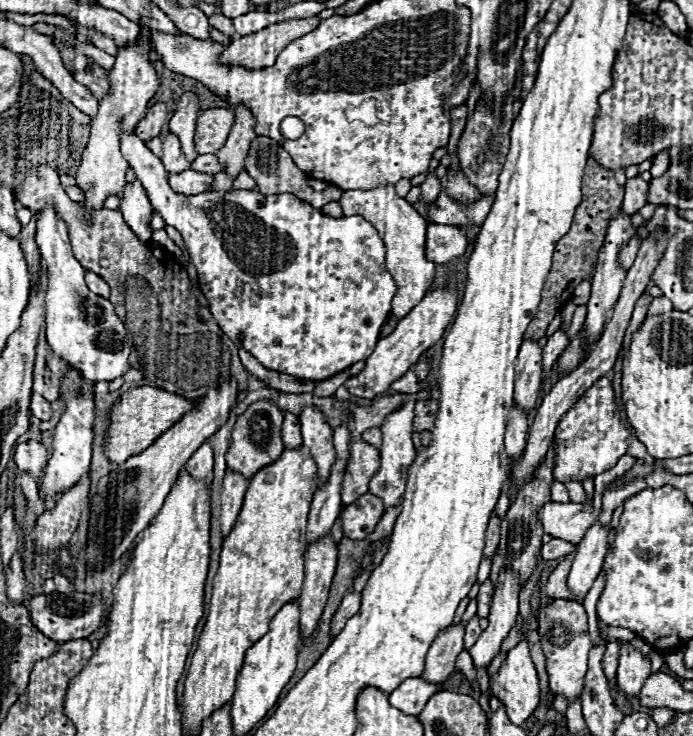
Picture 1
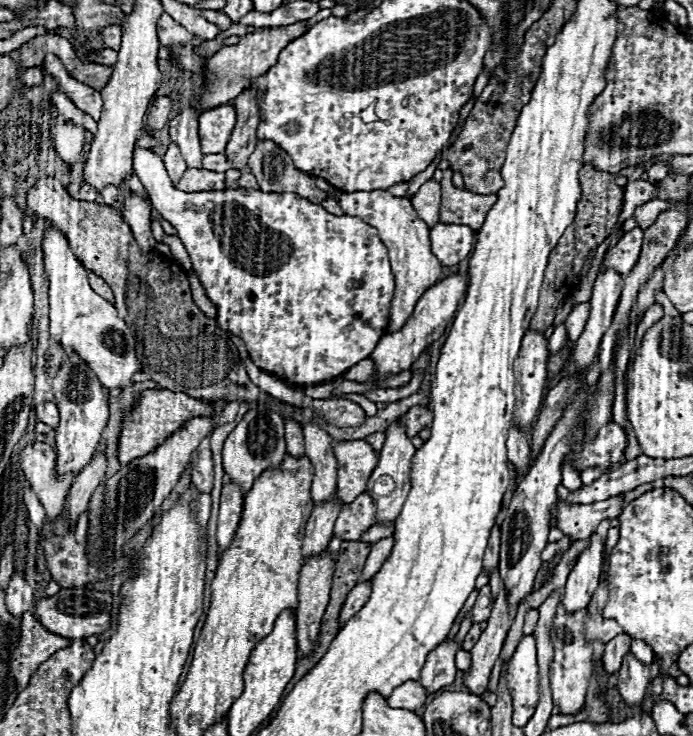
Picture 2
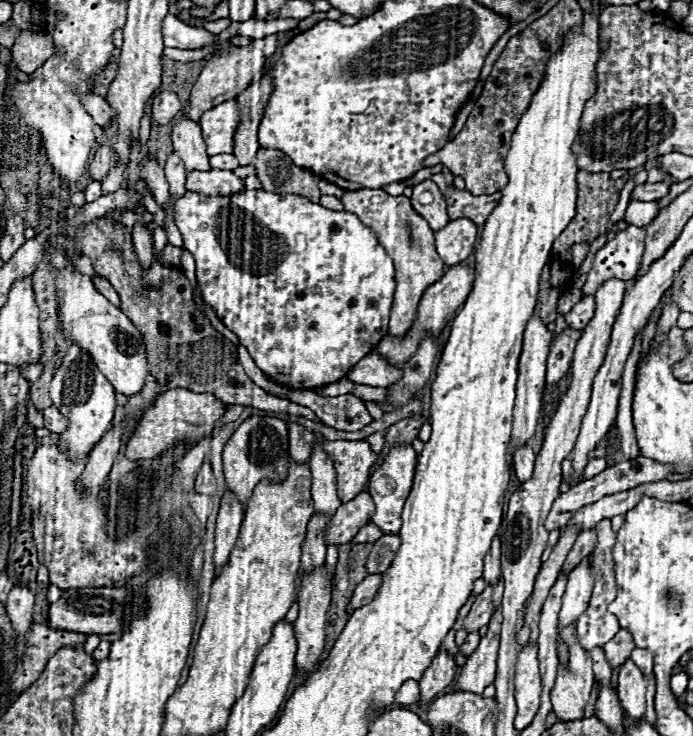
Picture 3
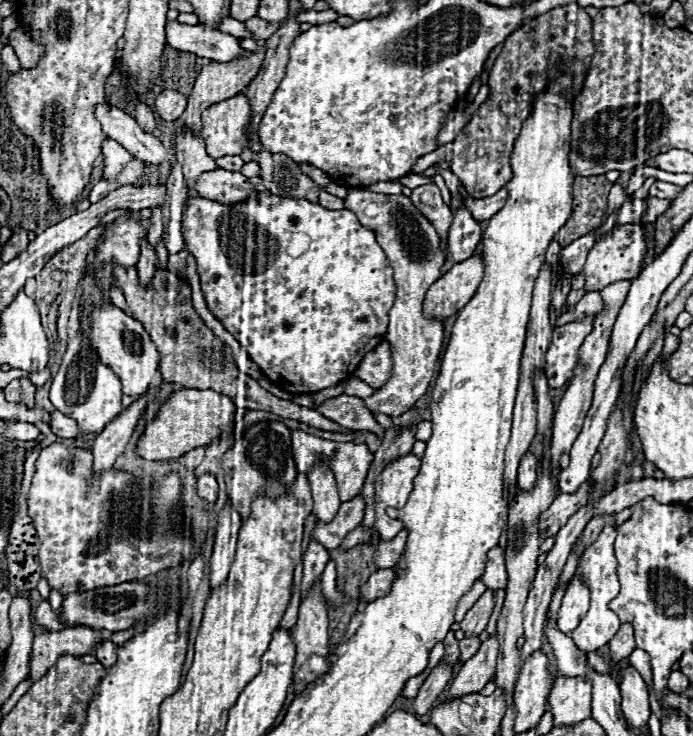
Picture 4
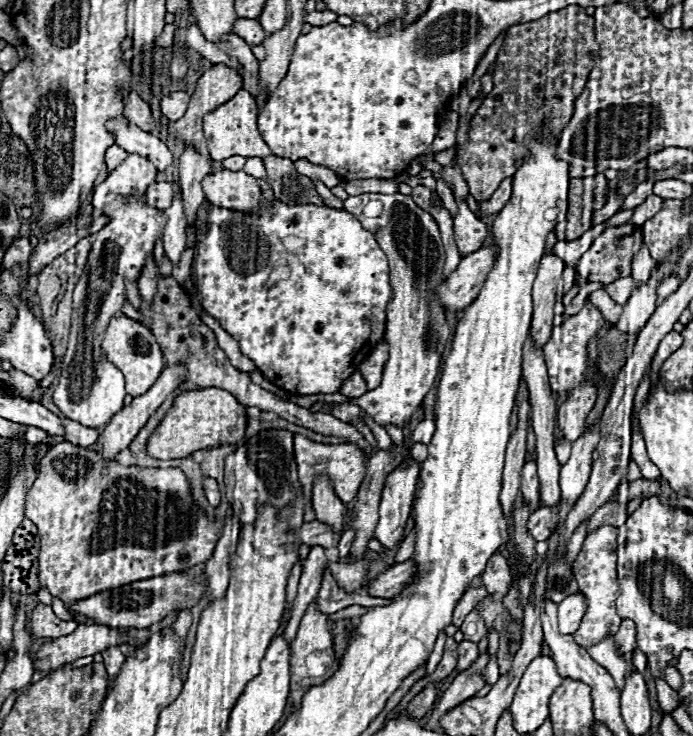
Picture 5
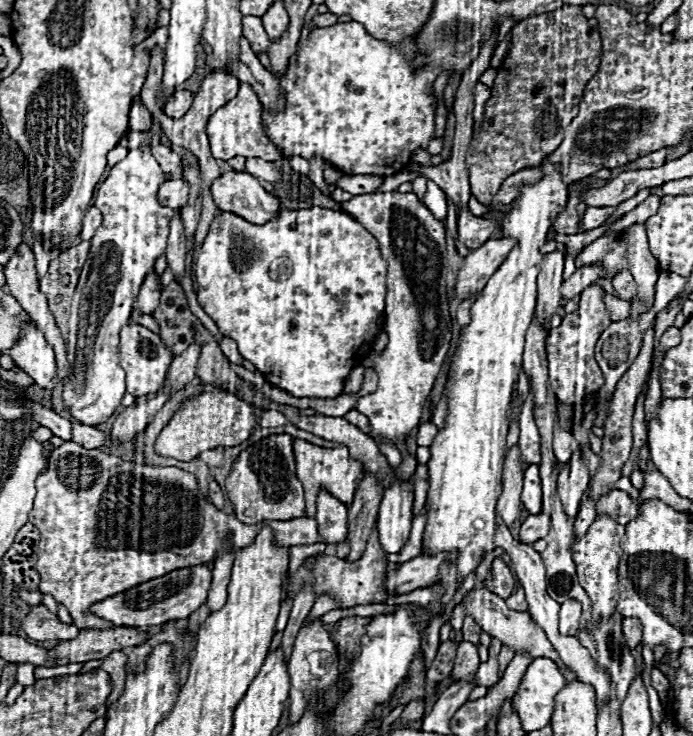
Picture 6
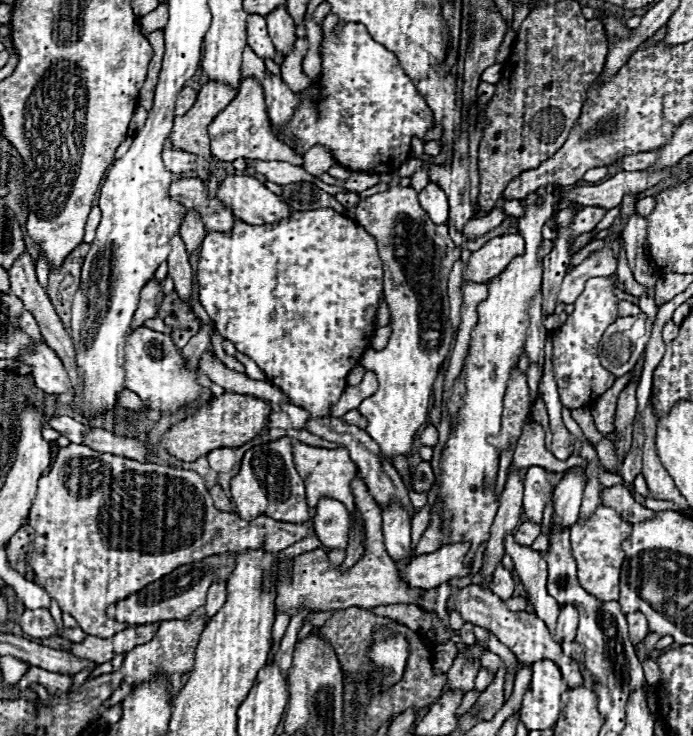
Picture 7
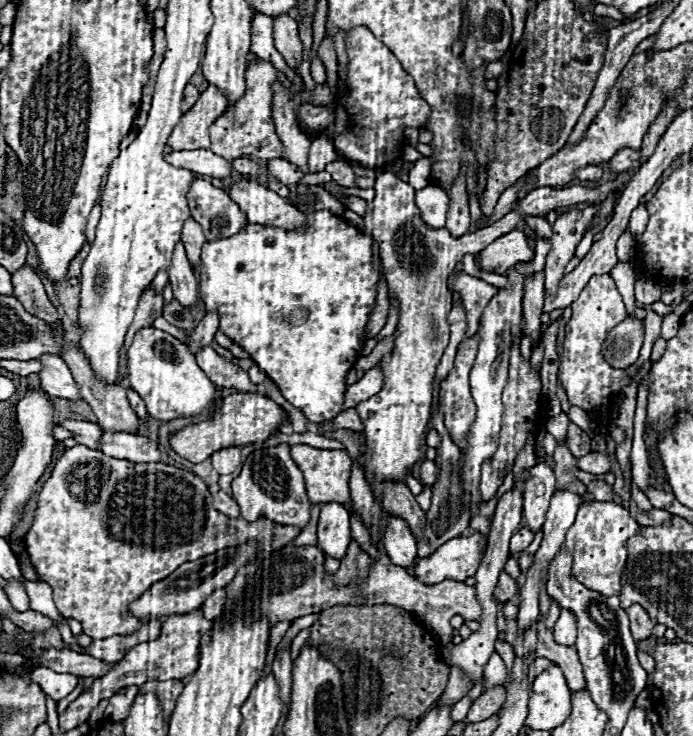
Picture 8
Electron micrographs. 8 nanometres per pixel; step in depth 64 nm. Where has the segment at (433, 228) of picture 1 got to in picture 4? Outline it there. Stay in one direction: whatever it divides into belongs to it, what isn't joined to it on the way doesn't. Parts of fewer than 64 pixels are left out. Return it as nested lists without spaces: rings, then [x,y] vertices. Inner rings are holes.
[[[460,206],[448,230],[448,236],[440,240],[440,248],[454,262],[462,262],[476,252],[480,238],[482,238],[480,224],[470,216],[470,212],[464,206]]]

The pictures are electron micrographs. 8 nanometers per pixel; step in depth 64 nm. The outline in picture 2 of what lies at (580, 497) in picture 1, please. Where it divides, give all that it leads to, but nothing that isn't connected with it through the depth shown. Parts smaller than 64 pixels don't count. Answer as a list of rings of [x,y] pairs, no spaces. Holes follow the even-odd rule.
[[[564,468],[564,470],[562,470],[562,484],[564,484],[570,492],[580,490],[580,486],[582,486],[580,476],[578,476],[576,472],[572,472],[572,468]]]

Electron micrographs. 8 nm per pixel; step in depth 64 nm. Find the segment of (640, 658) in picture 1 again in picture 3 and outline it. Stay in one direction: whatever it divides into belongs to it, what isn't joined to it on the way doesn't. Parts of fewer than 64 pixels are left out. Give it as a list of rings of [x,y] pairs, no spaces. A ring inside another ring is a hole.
[[[628,658],[620,668],[616,690],[626,714],[634,720],[642,720],[646,712],[646,684],[648,676]]]

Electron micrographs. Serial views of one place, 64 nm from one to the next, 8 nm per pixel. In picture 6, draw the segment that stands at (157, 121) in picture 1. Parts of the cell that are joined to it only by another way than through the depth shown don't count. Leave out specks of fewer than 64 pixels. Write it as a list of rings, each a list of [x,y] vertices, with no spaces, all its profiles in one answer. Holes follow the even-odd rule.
[[[188,90],[174,92],[174,96],[164,106],[164,114],[170,116],[170,118],[182,118],[186,114],[186,110],[190,108],[192,98],[194,98],[194,94],[188,92]]]

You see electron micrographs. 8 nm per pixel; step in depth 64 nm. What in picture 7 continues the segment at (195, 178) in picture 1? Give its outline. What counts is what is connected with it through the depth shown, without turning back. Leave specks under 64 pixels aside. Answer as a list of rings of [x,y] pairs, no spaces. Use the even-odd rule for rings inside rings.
[[[228,174],[218,186],[216,196],[240,220],[252,226],[270,224],[290,216],[292,210],[254,176]]]

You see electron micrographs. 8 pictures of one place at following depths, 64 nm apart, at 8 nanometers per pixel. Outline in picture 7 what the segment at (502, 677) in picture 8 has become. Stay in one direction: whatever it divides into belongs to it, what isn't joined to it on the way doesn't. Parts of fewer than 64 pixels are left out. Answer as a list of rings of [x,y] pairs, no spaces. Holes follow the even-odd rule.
[[[484,650],[484,652],[482,652],[482,658],[480,658],[480,664],[482,664],[484,668],[488,668],[488,670],[492,670],[492,672],[496,674],[496,670],[500,668],[500,658],[498,658],[496,654]]]

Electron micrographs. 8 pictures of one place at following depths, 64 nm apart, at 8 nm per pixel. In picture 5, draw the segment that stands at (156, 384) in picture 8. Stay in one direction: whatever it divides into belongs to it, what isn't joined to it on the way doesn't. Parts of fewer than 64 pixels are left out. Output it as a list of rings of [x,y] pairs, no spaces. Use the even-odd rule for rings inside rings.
[[[124,314],[110,318],[106,330],[104,330],[104,338],[102,338],[102,350],[106,354],[106,358],[118,368],[122,370],[124,378],[126,378],[126,392],[130,396],[142,396],[160,376],[162,368],[164,368],[164,358],[160,352],[160,346],[156,344],[154,336],[148,332],[148,328]]]

